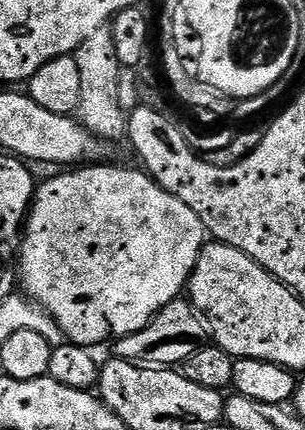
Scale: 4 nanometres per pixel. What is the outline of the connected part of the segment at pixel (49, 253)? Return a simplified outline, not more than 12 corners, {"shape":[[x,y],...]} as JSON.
{"shape":[[141,168],[37,186],[20,285],[72,345],[140,331],[208,234]]}

